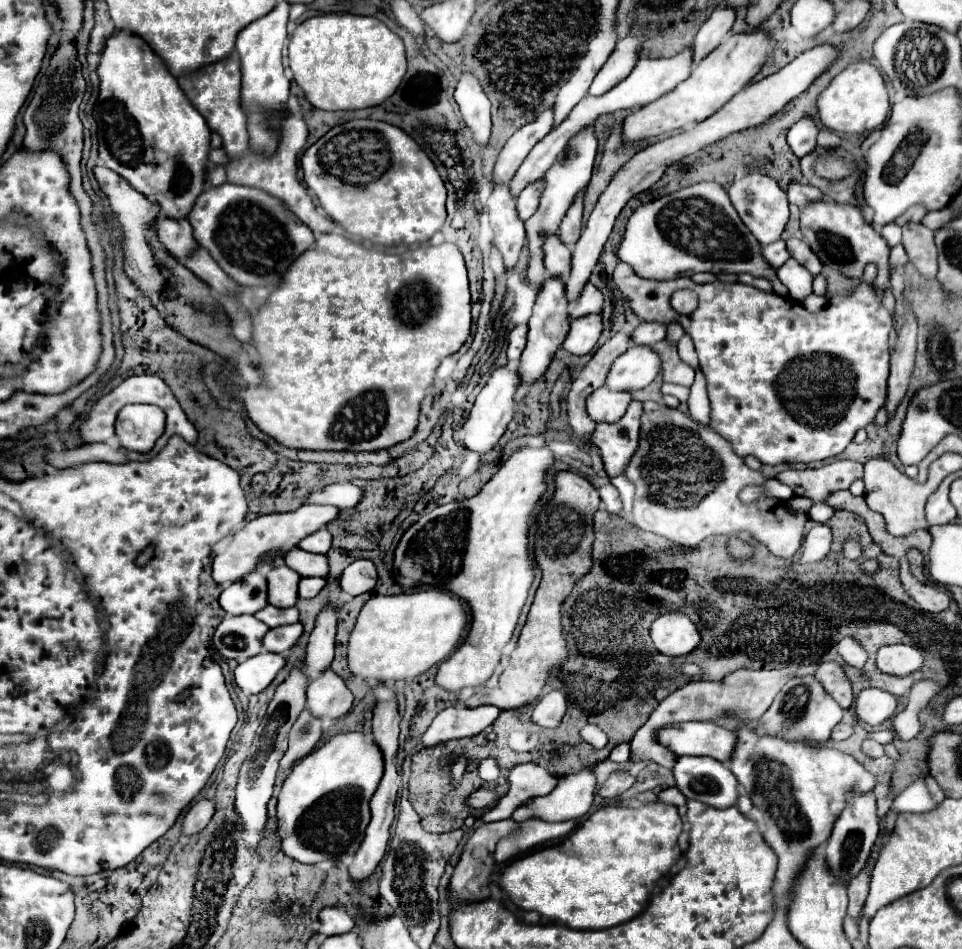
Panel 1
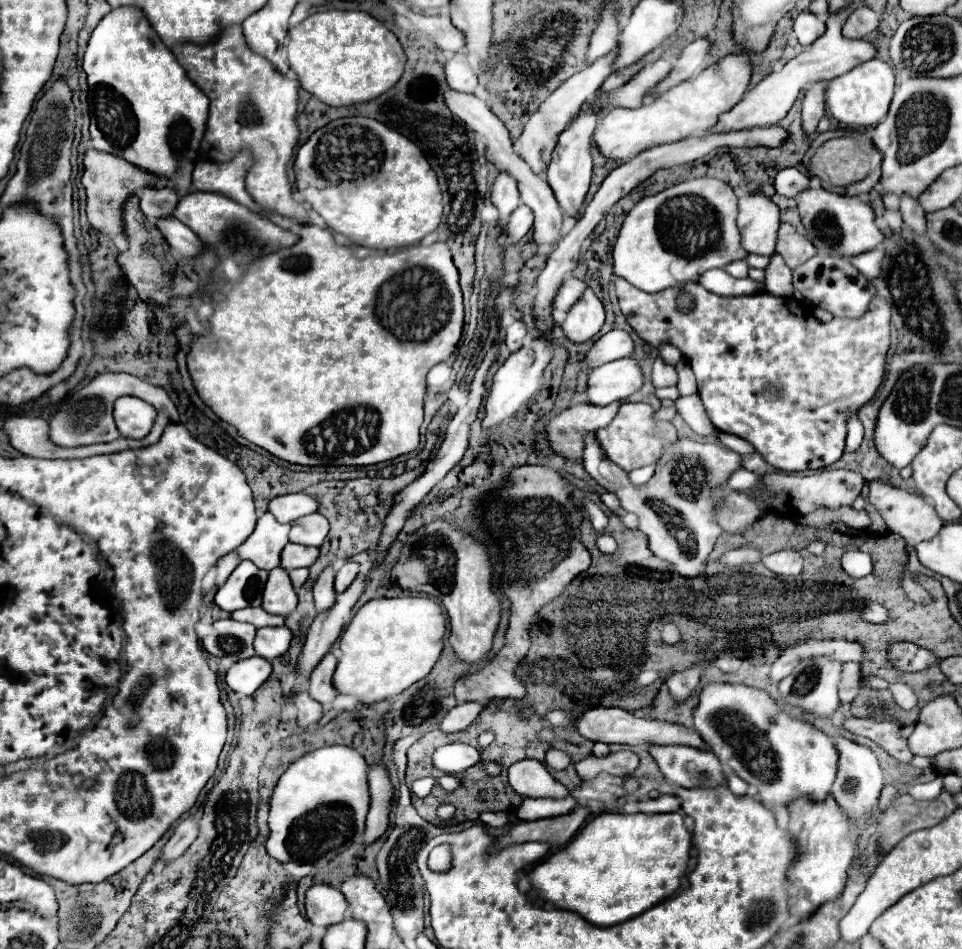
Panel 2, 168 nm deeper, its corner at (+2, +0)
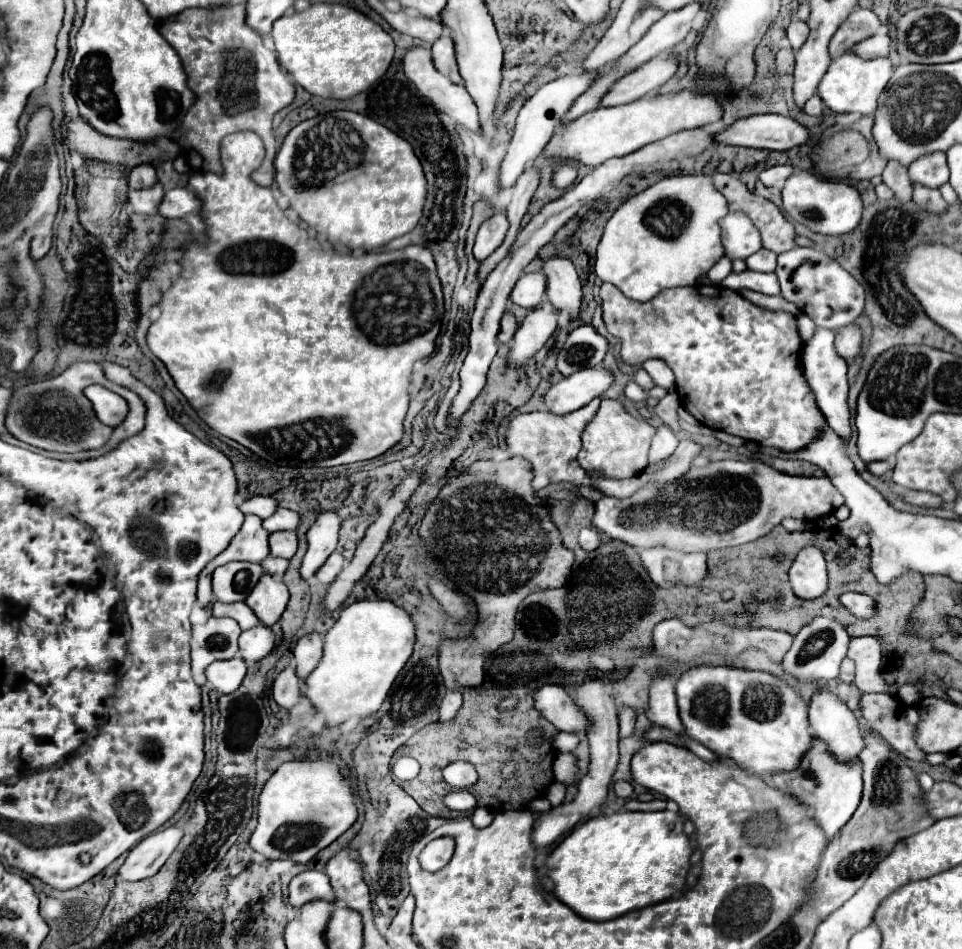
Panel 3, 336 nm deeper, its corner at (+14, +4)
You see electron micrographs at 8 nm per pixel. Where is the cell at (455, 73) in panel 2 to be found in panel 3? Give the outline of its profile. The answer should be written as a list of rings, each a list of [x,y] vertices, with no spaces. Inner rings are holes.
[[[442,36],[440,40],[436,40],[432,44],[432,60],[434,60],[434,66],[438,68],[438,72],[448,76],[456,84],[462,84],[462,78],[458,74],[458,66],[456,66],[454,44],[452,44],[450,36]]]

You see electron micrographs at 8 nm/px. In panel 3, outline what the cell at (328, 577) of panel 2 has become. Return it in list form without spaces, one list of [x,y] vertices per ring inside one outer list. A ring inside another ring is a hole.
[[[334,512],[318,514],[316,522],[312,524],[312,528],[306,534],[308,552],[306,552],[306,556],[302,560],[302,568],[300,568],[300,576],[304,580],[310,580],[318,572],[318,568],[328,560],[328,556],[336,550],[340,526],[342,526],[342,520],[338,514],[334,514]]]

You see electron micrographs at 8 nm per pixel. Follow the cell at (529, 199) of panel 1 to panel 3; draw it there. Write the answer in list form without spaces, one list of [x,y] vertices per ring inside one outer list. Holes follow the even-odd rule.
[[[504,212],[494,214],[492,218],[488,218],[476,236],[476,244],[474,244],[474,256],[476,260],[484,260],[488,258],[496,248],[500,248],[500,244],[506,238],[506,232],[510,228],[508,216]]]

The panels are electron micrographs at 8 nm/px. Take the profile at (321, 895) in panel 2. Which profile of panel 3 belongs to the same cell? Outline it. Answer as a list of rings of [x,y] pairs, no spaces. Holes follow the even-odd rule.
[[[318,870],[298,874],[296,878],[292,878],[288,890],[288,900],[296,908],[302,908],[302,904],[308,904],[310,900],[330,900],[332,904],[336,902],[328,876]]]

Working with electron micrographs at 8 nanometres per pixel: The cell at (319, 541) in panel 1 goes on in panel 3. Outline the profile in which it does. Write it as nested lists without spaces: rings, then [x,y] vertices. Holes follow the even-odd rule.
[[[278,508],[274,516],[270,516],[268,520],[264,520],[264,528],[272,534],[278,530],[298,530],[300,524],[300,516],[294,510],[286,510],[286,508]]]

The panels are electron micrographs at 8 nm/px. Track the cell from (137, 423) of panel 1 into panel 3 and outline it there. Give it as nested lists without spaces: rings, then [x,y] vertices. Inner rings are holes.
[[[90,386],[84,392],[94,404],[94,412],[102,424],[114,428],[122,424],[122,420],[126,420],[128,404],[126,400],[122,400],[122,396],[118,396],[116,392],[110,392],[104,386]]]

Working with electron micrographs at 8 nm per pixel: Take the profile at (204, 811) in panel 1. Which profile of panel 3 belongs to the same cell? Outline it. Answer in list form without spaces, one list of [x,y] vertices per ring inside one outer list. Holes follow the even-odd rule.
[[[168,826],[150,834],[128,852],[128,858],[122,864],[118,876],[124,880],[142,880],[154,876],[180,844],[182,836],[184,830],[178,826]]]

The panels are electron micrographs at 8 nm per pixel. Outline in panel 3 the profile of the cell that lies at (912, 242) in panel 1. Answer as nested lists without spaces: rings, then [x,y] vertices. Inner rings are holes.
[[[890,162],[886,166],[886,170],[882,172],[882,180],[894,192],[894,196],[898,200],[902,200],[902,202],[912,200],[912,182],[908,178],[908,170],[902,164]]]

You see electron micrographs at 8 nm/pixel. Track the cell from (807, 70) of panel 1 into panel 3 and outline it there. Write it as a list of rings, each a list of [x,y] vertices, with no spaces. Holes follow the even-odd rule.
[[[882,32],[882,34],[870,36],[870,40],[862,40],[862,44],[854,44],[854,48],[848,48],[846,52],[854,52],[864,60],[870,60],[870,58],[888,56],[888,48],[890,48],[890,38],[888,34]]]

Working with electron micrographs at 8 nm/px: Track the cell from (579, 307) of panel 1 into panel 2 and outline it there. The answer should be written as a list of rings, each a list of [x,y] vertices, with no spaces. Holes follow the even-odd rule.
[[[568,276],[558,288],[558,292],[554,296],[554,302],[552,302],[552,308],[566,312],[570,308],[570,304],[574,304],[574,300],[578,300],[578,296],[582,296],[584,288],[586,288],[586,284],[582,280],[578,280],[574,276]]]

